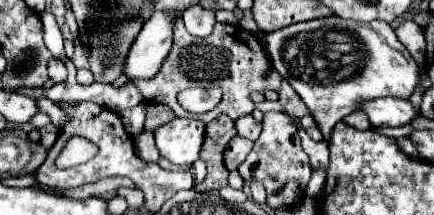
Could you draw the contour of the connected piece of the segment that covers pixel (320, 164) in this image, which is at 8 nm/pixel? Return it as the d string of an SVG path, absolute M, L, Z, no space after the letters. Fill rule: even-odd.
M295 118L294 122L298 128L301 141L303 141L303 151L309 155L313 169L327 171L327 167L329 167L329 149L327 149L327 143L325 141L323 143L317 143L317 141L309 139L305 130L301 129L300 119Z

